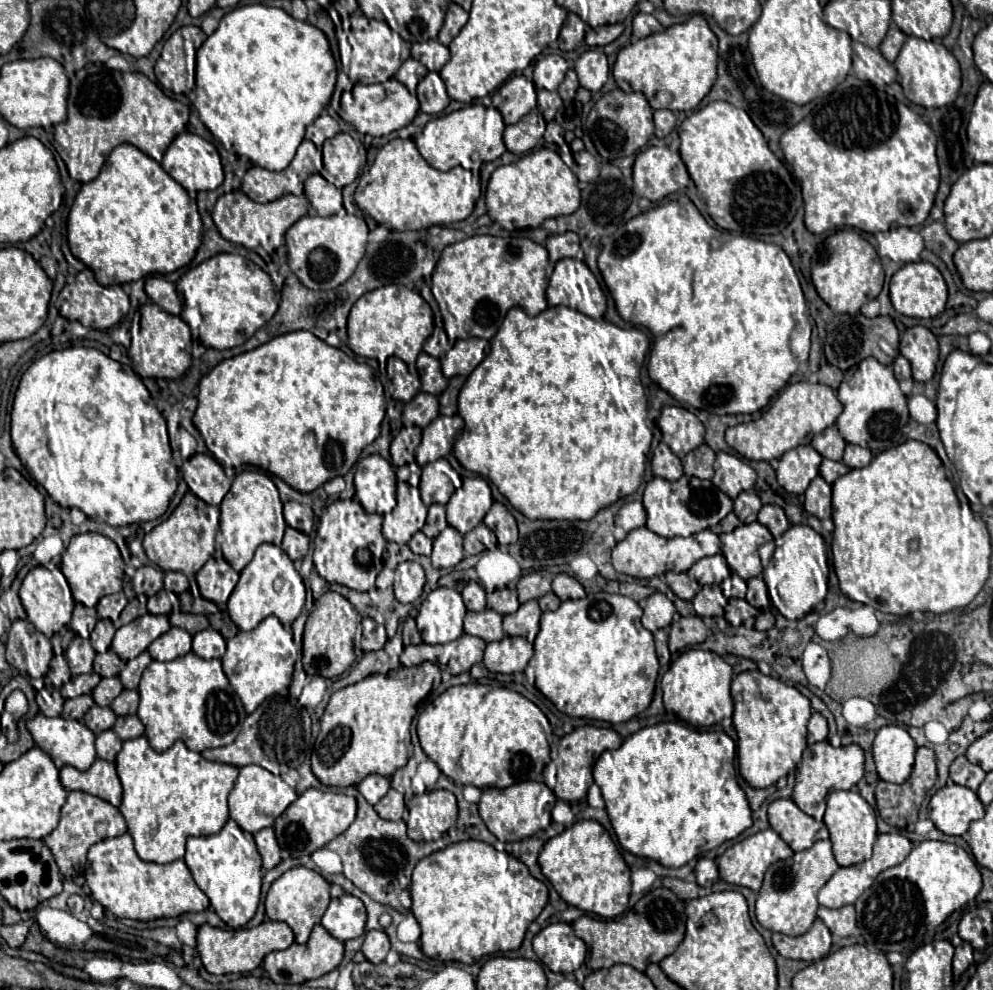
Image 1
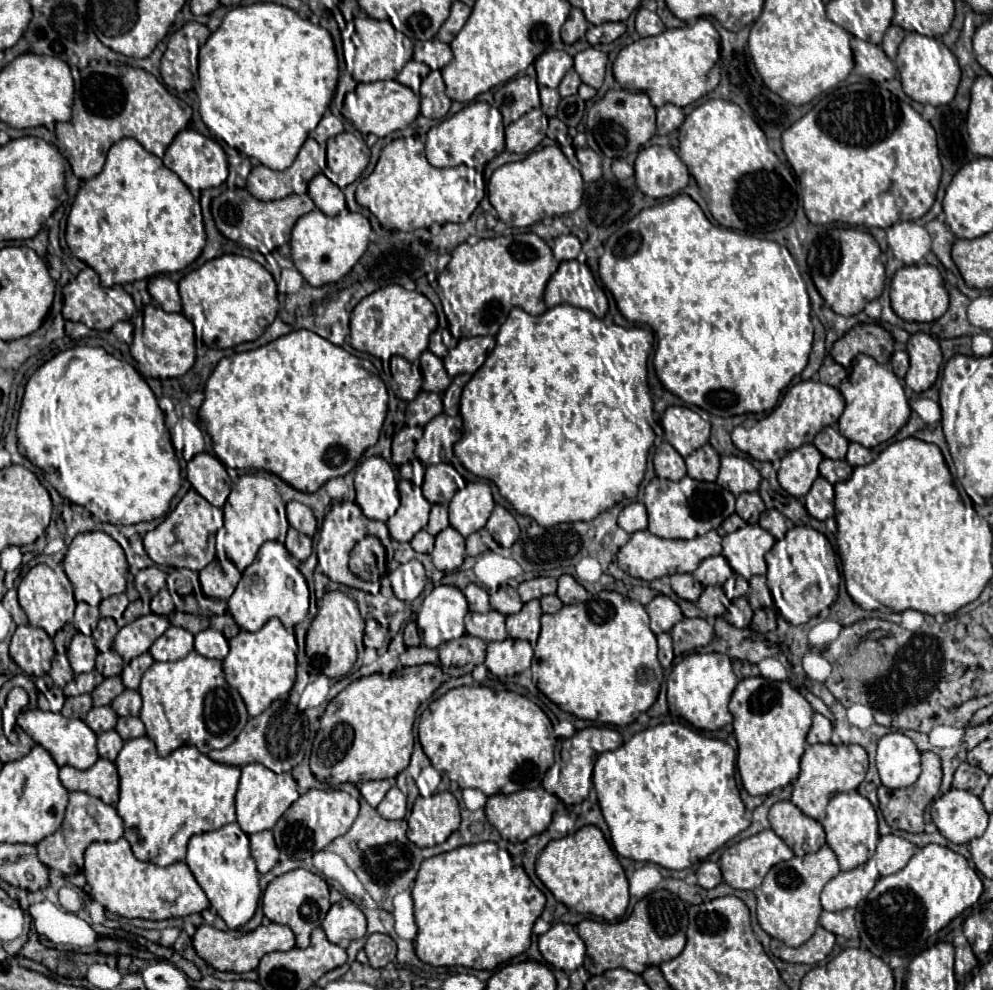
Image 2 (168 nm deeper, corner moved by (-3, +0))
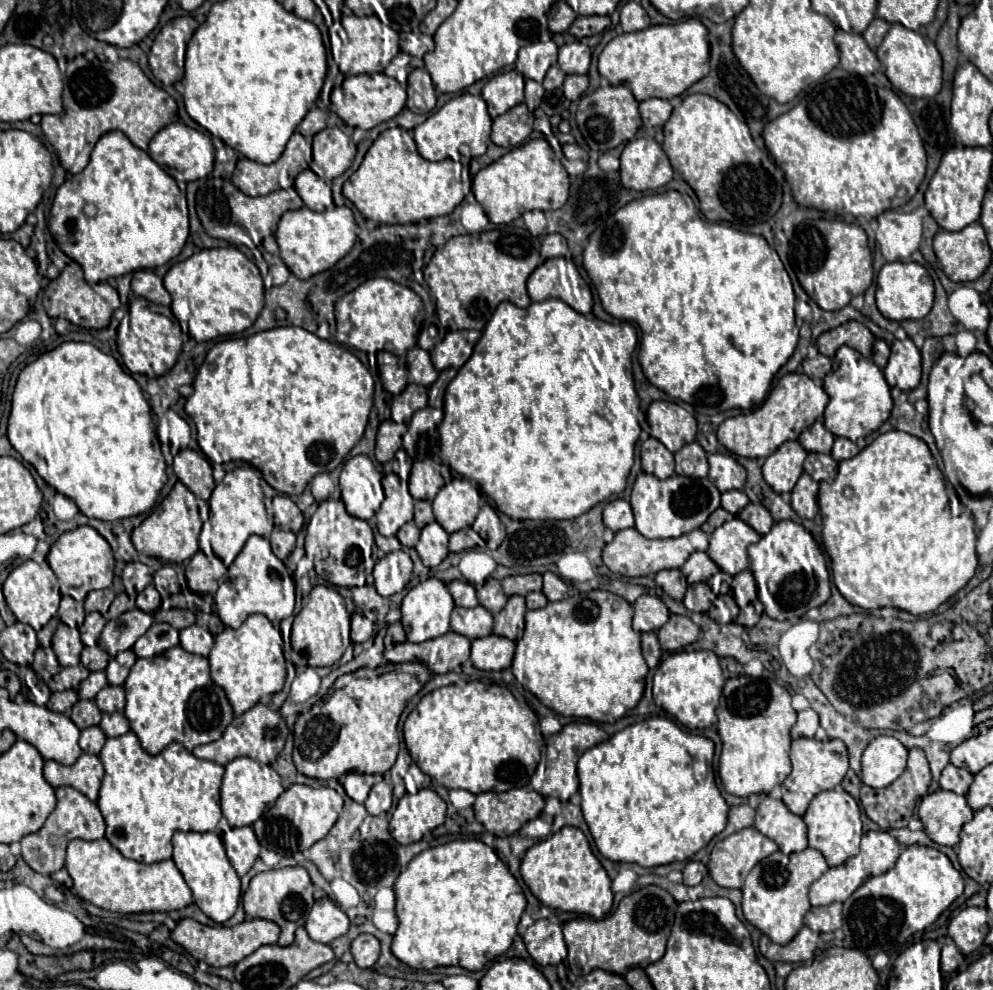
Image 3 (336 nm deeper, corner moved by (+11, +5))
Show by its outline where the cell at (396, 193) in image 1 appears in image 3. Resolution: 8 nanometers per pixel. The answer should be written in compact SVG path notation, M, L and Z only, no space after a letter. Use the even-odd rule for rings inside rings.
M384 130L366 152L360 168L344 182L342 194L376 224L410 224L422 218L446 216L471 192L469 168L460 162L428 162L416 152L408 130Z

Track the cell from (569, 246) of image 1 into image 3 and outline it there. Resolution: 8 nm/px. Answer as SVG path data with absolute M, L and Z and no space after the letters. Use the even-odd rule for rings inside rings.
M546 234L542 240L542 250L540 256L546 258L554 258L554 256L564 256L568 252L566 246L566 238L562 234Z

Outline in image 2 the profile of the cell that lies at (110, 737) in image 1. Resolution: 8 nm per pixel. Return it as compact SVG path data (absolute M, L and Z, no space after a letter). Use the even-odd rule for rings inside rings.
M106 731L98 737L98 753L100 753L102 759L114 761L116 755L120 753L122 745L124 745L124 741L116 731Z

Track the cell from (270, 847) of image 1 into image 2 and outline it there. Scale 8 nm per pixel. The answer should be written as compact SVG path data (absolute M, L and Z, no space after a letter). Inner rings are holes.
M260 831L250 835L250 851L256 861L258 873L268 873L278 863L278 849L274 845L272 831Z

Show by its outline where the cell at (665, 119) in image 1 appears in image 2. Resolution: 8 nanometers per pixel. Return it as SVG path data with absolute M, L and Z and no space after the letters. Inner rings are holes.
M666 103L660 109L656 109L656 115L658 115L658 135L668 135L676 131L684 121L684 111L672 103Z

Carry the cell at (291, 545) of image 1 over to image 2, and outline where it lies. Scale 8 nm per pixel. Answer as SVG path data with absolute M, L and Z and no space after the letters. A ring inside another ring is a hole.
M290 527L288 537L286 537L286 549L294 559L304 561L312 553L312 539L306 537L304 533L298 533L294 527Z

